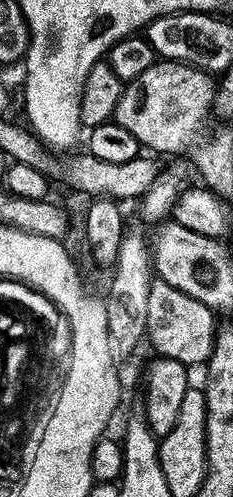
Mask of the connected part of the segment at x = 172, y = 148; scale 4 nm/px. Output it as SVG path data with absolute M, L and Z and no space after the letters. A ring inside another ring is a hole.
M160 60L136 80L125 83L114 123L130 130L141 146L153 148L148 149L153 153L184 152L195 142L208 116L210 118L217 89L217 81L204 69L182 64L179 60Z

